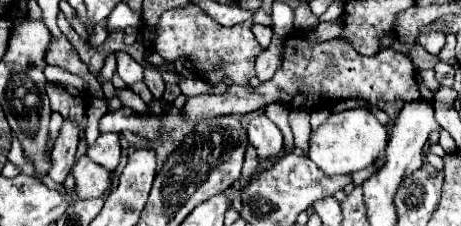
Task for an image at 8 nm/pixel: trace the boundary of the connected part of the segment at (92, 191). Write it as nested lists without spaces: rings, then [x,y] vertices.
[[[86,154],[78,158],[72,174],[76,176],[76,188],[80,192],[80,198],[100,198],[112,182],[112,172],[90,160]]]

